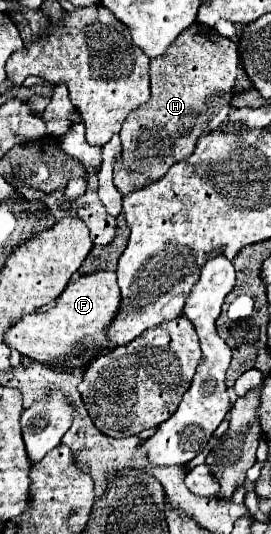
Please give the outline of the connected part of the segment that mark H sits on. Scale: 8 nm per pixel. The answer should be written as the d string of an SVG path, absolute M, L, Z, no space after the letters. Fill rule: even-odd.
M200 22L188 26L170 44L166 54L150 60L152 96L126 118L120 130L124 166L132 172L148 174L154 182L172 164L186 160L194 152L202 132L218 130L226 124L236 74L236 44Z

